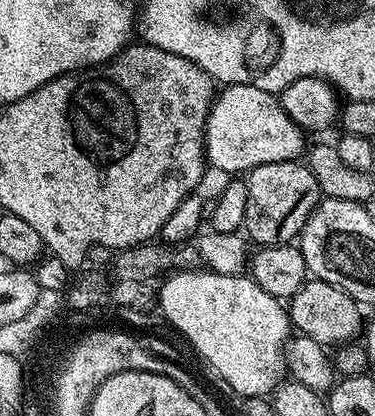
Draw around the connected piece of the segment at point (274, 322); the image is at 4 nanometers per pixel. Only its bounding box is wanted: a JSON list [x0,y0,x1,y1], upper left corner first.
[158,268,292,400]

